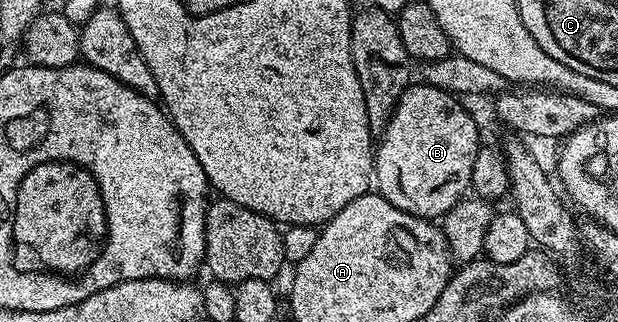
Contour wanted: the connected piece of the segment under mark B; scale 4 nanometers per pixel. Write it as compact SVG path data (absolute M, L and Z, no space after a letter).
M427 84L409 85L392 113L392 119L384 133L379 135L378 145L374 150L374 186L385 198L394 204L394 208L402 208L402 212L410 212L419 218L429 220L443 219L454 204L469 193L474 172L474 156L482 145L480 130L476 122L464 111L464 106L455 94L447 94Z

